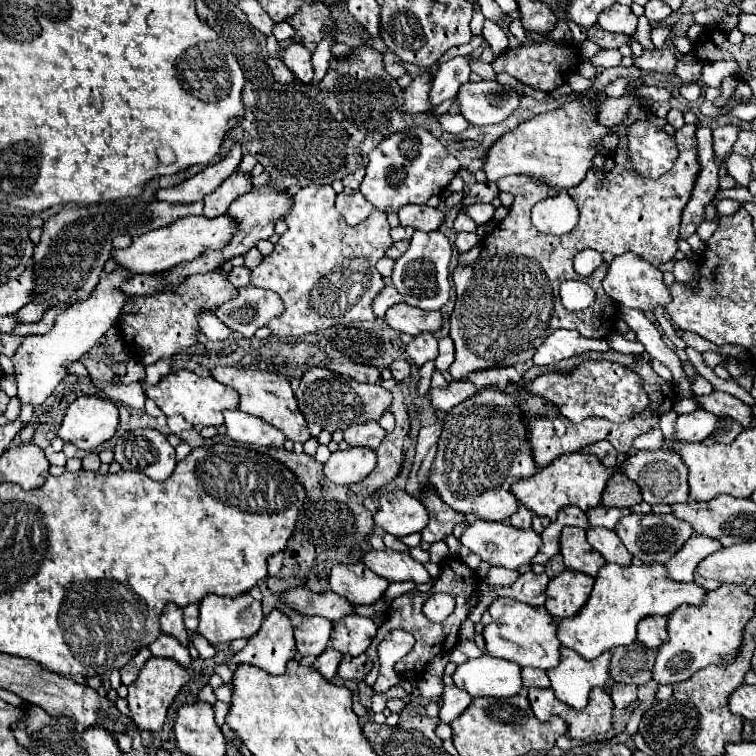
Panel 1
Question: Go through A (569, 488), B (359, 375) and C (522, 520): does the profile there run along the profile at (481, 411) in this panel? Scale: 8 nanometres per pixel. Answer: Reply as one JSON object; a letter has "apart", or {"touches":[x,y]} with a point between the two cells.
{"A":{"touches":[515,482]},"B":"apart","C":{"touches":[512,513]}}

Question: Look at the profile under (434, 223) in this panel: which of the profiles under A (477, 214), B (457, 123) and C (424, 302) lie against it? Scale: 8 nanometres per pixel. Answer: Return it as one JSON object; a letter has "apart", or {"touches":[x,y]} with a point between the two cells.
{"A":"apart","B":"apart","C":{"touches":[427,231]}}

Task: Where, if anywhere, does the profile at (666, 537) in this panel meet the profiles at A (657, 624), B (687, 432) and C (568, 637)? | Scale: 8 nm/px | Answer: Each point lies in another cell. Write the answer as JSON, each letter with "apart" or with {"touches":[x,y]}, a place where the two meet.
{"A":"apart","B":"apart","C":{"touches":[654,562]}}

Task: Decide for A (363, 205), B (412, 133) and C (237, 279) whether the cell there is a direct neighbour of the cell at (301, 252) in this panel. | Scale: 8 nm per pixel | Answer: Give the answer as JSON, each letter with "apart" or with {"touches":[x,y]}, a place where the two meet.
{"A":{"touches":[343,216]},"B":{"touches":[380,210]},"C":{"touches":[250,276]}}

